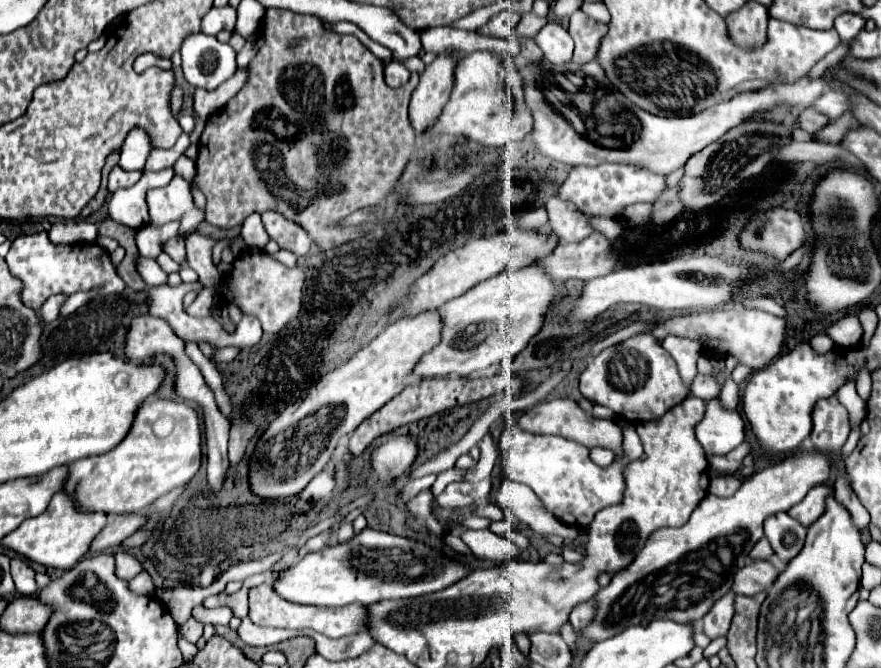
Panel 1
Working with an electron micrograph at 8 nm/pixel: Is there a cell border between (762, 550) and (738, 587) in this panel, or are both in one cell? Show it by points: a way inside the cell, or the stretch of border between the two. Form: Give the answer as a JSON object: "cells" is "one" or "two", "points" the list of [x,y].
{"cells":"two","points":[[749,560],[772,560]]}

